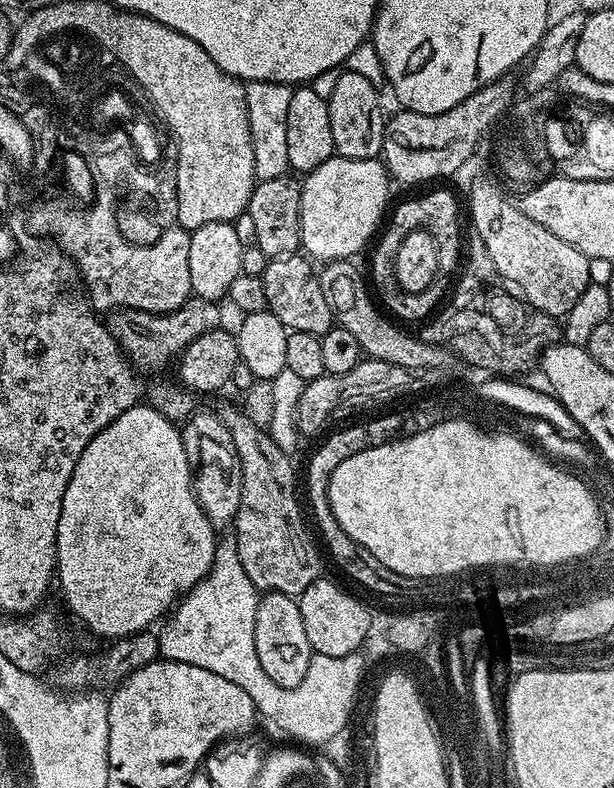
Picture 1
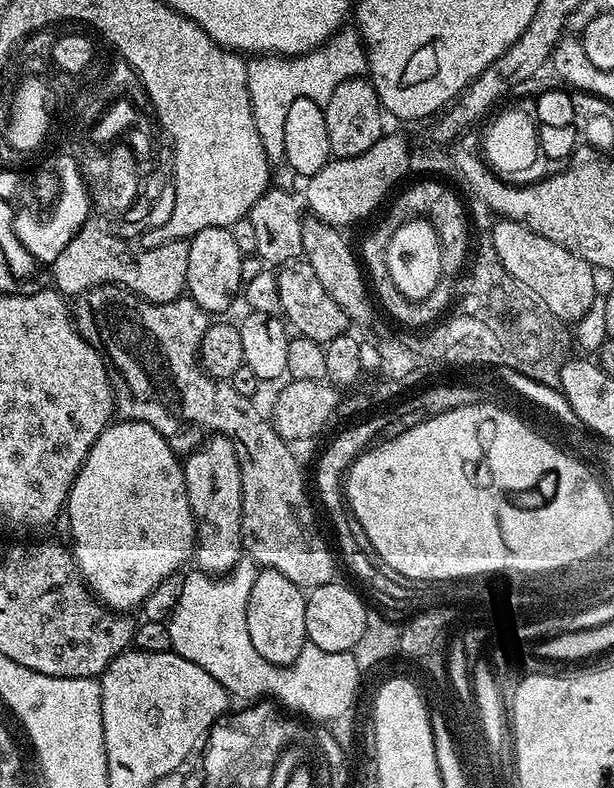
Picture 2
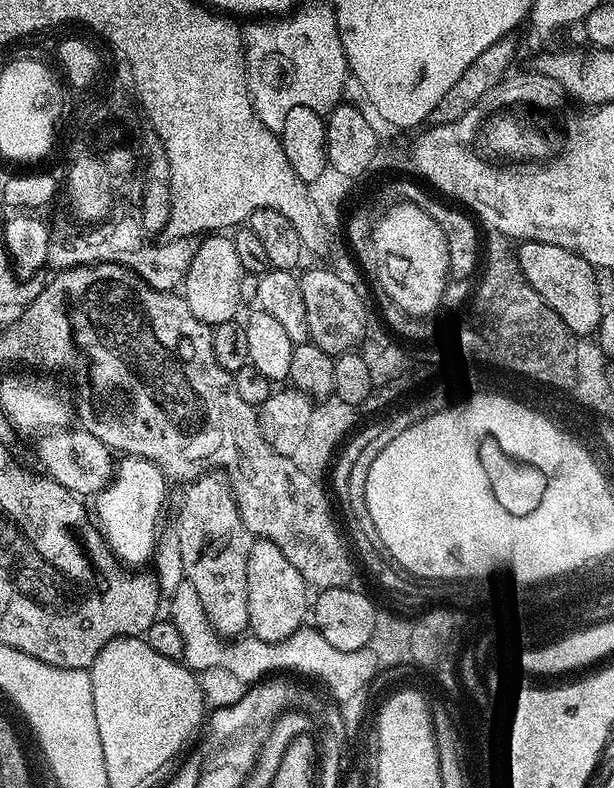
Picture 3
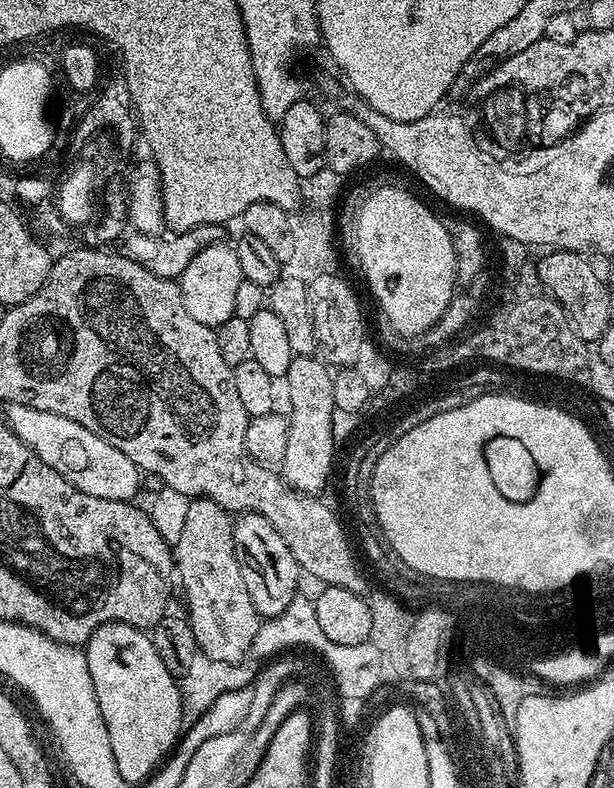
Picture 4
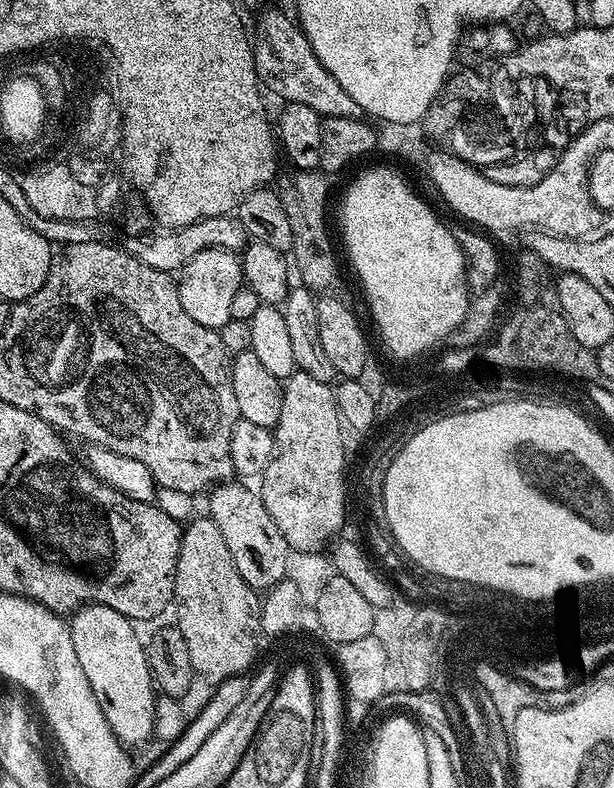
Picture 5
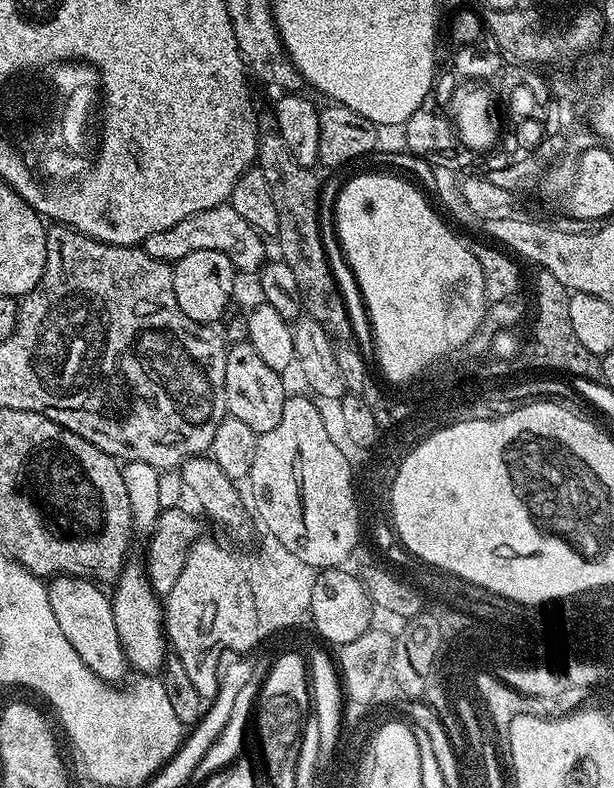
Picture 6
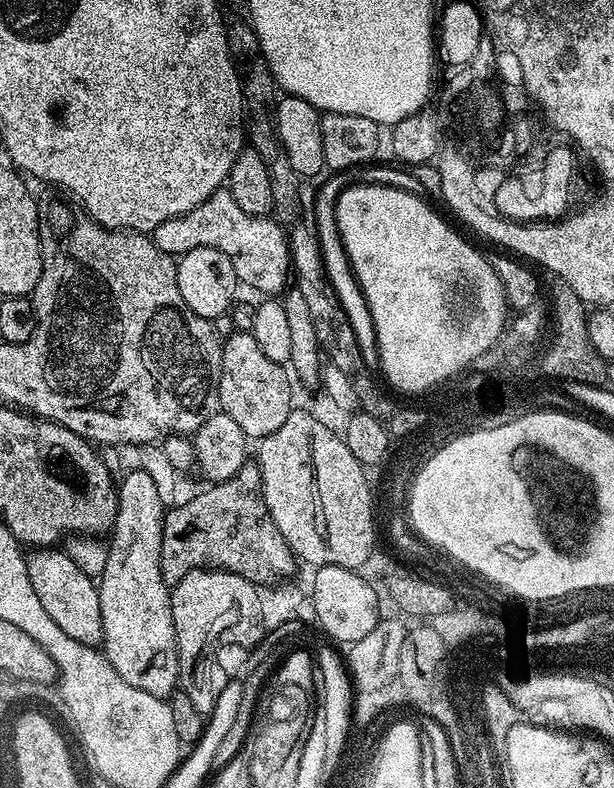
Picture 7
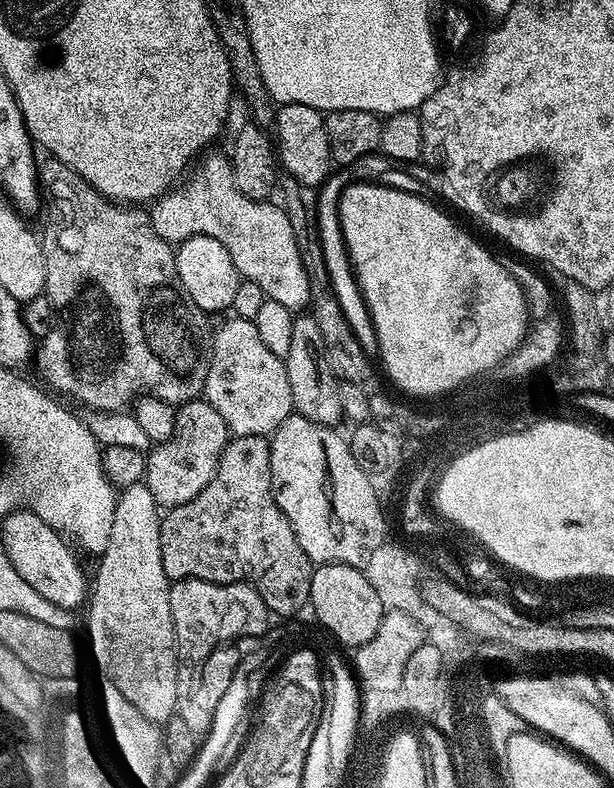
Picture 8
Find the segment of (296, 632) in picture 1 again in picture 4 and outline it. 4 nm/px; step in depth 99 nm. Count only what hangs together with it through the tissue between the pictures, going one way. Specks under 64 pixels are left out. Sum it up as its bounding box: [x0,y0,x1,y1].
[232,512,302,619]

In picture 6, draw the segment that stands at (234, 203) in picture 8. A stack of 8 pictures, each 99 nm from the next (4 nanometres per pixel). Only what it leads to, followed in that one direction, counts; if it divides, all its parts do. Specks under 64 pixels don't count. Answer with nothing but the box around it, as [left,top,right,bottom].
[142,202,266,274]

